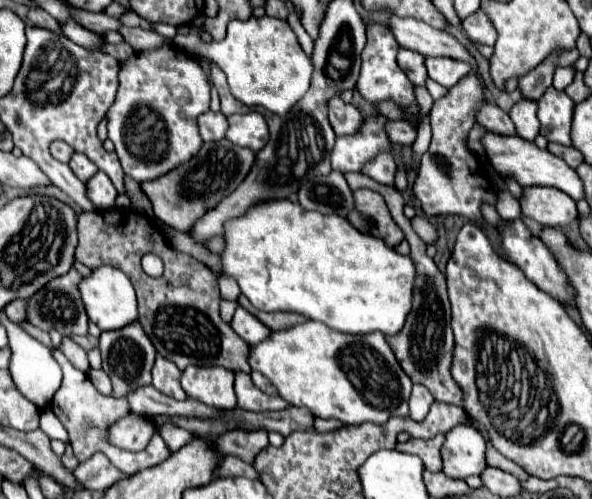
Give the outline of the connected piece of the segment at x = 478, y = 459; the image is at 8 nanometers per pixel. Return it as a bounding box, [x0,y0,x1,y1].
[441,424,487,480]

